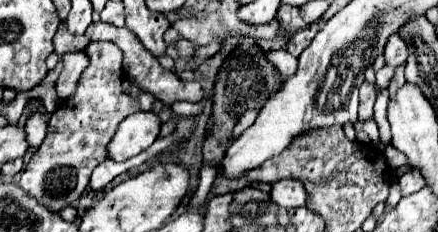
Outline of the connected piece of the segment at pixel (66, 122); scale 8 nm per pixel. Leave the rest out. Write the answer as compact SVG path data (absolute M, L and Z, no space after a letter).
M93 41L89 45L89 49L85 49L85 53L89 55L89 65L81 73L81 81L77 85L77 91L67 99L69 105L59 105L55 109L55 113L51 115L47 137L45 137L43 145L39 147L39 151L31 157L27 169L21 173L21 181L19 181L21 189L25 189L31 197L35 197L45 207L55 209L55 211L61 211L63 207L75 203L85 193L95 165L105 159L105 147L113 139L113 131L117 131L117 125L125 117L129 117L131 113L153 111L153 105L157 103L155 95L151 95L147 89L143 89L141 85L137 85L135 81L131 81L127 77L123 65L121 65L123 53L115 43Z

